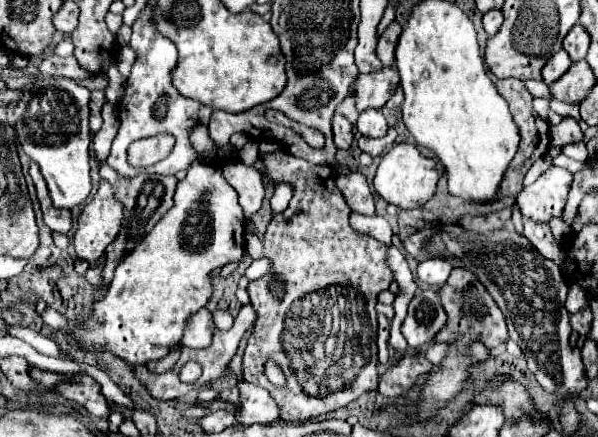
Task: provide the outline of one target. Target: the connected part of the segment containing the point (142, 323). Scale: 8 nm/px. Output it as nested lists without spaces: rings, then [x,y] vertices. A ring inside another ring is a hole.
[[[198,158],[188,168],[188,176],[178,182],[170,212],[166,212],[166,216],[150,230],[150,234],[146,234],[146,238],[116,266],[110,288],[106,296],[92,306],[90,318],[82,322],[68,320],[60,312],[46,308],[42,320],[52,328],[72,334],[72,338],[78,340],[78,350],[94,354],[110,352],[130,366],[146,366],[152,360],[160,360],[170,352],[170,348],[180,346],[188,318],[210,302],[212,272],[228,262],[242,260],[246,242],[240,228],[244,228],[244,212],[238,204],[238,194],[224,180],[220,168]]]

